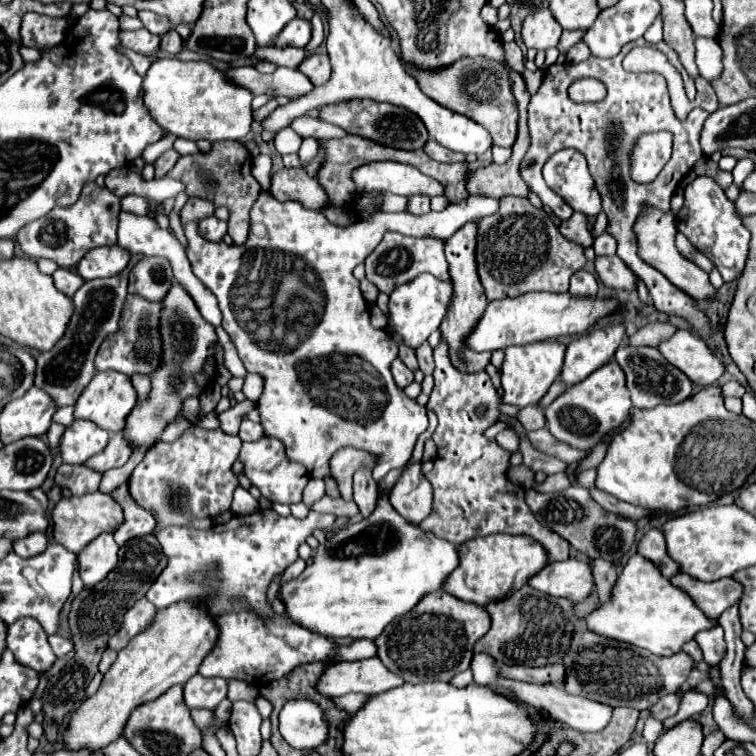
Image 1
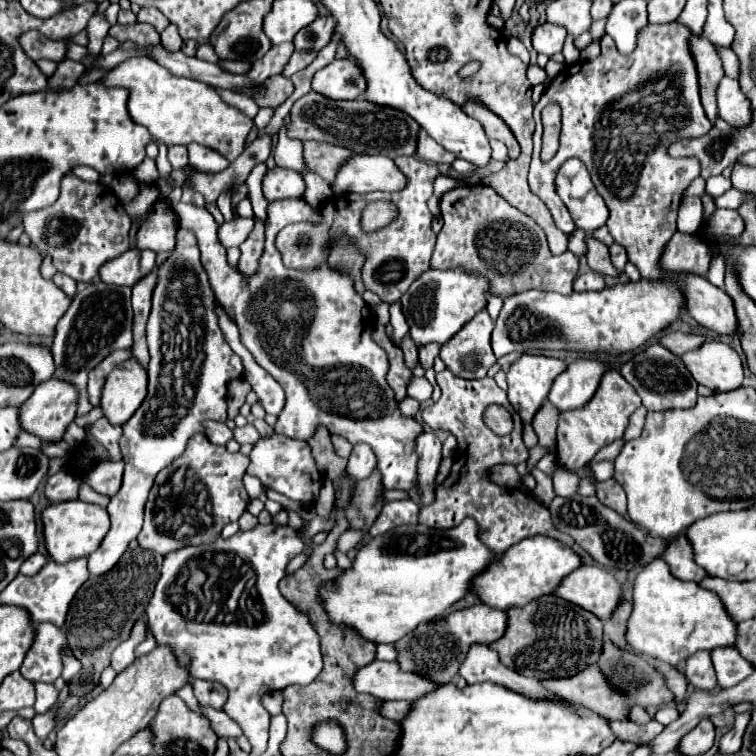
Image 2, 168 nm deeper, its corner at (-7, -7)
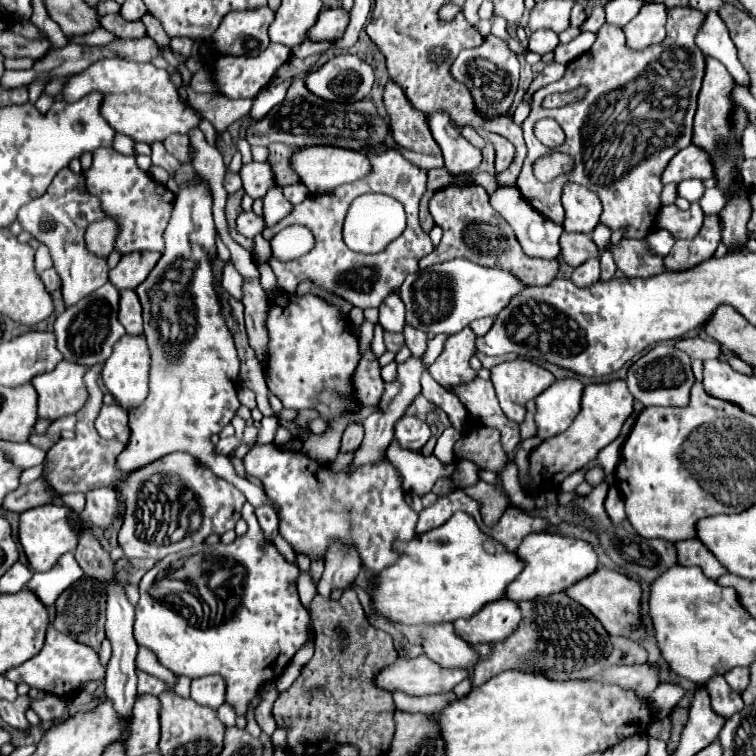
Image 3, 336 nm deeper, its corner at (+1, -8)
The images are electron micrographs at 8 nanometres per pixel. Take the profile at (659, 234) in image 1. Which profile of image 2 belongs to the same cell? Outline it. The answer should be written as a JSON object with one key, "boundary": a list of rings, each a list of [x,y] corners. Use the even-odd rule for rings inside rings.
{"boundary":[[[680,273],[686,293],[688,313],[706,329],[718,335],[738,335],[736,309],[724,289],[714,287],[708,279],[692,273]]]}

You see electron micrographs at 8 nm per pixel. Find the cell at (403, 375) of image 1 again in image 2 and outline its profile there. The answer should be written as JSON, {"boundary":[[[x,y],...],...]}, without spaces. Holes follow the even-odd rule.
{"boundary":[[[376,323],[374,329],[372,329],[372,339],[386,351],[388,355],[388,385],[392,387],[394,395],[398,401],[402,401],[406,397],[406,383],[408,379],[412,377],[410,369],[404,365],[404,357],[402,357],[402,351],[398,345],[394,345],[388,337],[386,337],[386,331],[384,331],[384,325]]]}

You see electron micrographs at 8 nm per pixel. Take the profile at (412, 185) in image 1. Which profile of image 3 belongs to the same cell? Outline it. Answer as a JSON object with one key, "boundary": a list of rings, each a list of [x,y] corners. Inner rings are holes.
{"boundary":[[[304,148],[296,152],[296,158],[292,158],[292,164],[296,172],[302,178],[302,184],[312,192],[312,194],[324,194],[332,192],[342,184],[352,184],[362,178],[366,178],[372,172],[372,164],[364,152],[352,152],[346,148]]]}

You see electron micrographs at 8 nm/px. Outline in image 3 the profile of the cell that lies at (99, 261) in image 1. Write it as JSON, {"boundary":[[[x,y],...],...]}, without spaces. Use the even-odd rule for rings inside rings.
{"boundary":[[[148,250],[124,254],[120,262],[110,270],[108,282],[114,284],[118,290],[136,288],[146,280],[148,272],[152,270],[158,258],[160,258],[160,252],[148,252]]]}

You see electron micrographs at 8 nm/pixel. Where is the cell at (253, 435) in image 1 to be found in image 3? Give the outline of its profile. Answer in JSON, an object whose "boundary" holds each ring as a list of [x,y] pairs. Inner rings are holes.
{"boundary":[[[230,436],[230,438],[222,438],[218,444],[216,444],[216,452],[222,452],[224,456],[228,456],[236,446],[240,444],[240,440],[236,436]]]}

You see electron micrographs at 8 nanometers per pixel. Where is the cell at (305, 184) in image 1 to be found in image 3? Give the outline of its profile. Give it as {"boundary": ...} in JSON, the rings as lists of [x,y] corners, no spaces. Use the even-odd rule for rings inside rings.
{"boundary":[[[250,162],[250,164],[242,166],[240,176],[242,176],[242,186],[244,186],[246,194],[252,198],[264,198],[266,192],[276,186],[276,176],[268,162],[264,162],[264,164]]]}

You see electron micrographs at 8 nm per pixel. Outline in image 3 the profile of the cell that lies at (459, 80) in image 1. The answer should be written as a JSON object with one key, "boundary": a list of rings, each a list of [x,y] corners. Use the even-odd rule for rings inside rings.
{"boundary":[[[478,130],[478,134],[494,144],[494,148],[496,148],[496,172],[504,172],[514,158],[514,146],[498,134],[492,134],[486,130]]]}

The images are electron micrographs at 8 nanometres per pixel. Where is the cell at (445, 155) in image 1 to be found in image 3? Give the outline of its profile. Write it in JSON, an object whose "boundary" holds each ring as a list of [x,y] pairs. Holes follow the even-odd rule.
{"boundary":[[[392,80],[386,84],[386,90],[384,90],[384,106],[390,116],[392,136],[398,146],[418,154],[440,156],[440,148],[432,138],[432,134],[428,132],[424,114],[416,112],[408,104],[404,92],[396,84],[392,84]]]}

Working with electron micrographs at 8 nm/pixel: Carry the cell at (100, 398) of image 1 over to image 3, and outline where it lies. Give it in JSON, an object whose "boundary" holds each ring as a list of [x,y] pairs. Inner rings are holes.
{"boundary":[[[128,334],[114,346],[112,356],[104,362],[102,382],[114,396],[116,404],[120,404],[120,408],[124,408],[126,412],[140,406],[140,402],[148,396],[148,364],[150,364],[150,352],[144,336],[128,336]]]}

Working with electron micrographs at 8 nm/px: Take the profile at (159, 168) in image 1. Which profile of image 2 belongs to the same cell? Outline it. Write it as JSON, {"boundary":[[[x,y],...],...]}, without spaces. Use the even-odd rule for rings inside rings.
{"boundary":[[[172,145],[168,147],[168,159],[172,163],[172,169],[182,169],[188,165],[188,153],[184,145]]]}

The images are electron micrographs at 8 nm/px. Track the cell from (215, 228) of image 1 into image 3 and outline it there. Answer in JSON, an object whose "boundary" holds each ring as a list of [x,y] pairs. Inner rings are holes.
{"boundary":[[[242,212],[236,218],[236,232],[246,238],[254,238],[262,230],[264,230],[264,220],[262,216],[256,216],[254,212]]]}

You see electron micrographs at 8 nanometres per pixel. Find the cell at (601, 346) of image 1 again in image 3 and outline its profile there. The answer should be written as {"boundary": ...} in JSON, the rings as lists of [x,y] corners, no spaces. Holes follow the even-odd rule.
{"boundary":[[[562,378],[546,388],[538,398],[536,424],[538,438],[550,438],[564,432],[580,412],[584,384],[580,378]]]}

